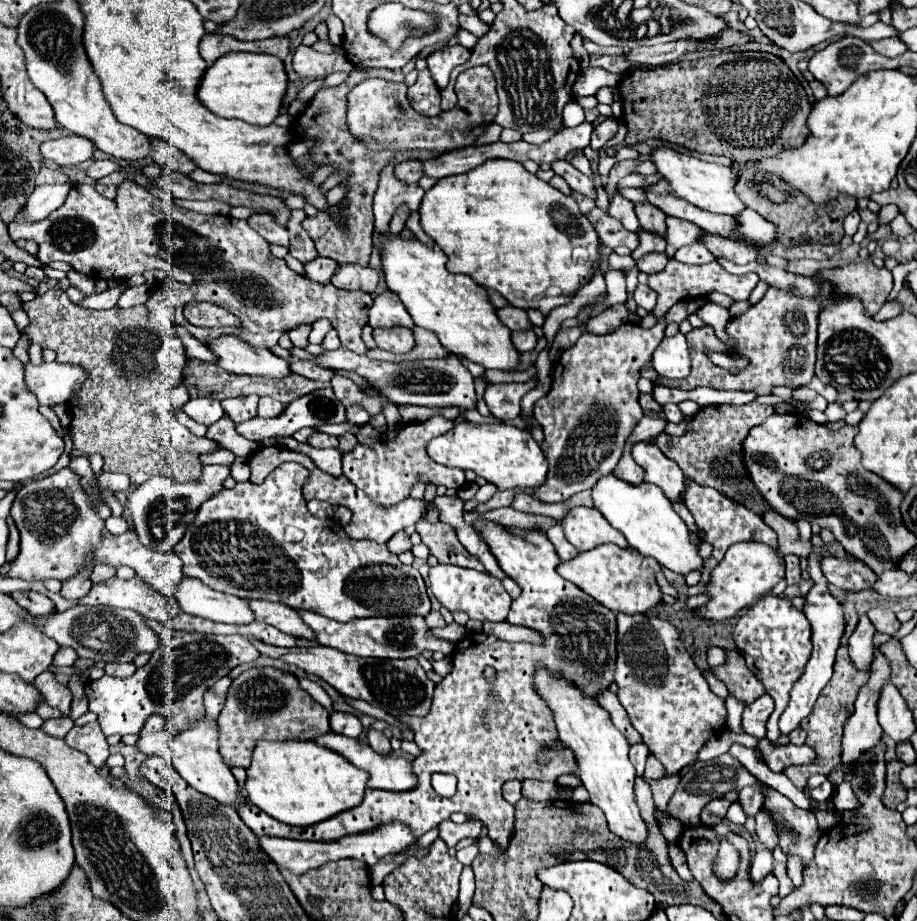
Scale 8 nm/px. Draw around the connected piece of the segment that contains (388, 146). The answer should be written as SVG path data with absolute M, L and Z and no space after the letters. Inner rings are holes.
M474 66L456 78L458 104L450 112L442 112L436 118L418 114L408 100L406 82L388 82L384 78L366 78L356 84L348 94L348 128L362 146L380 150L432 150L452 152L458 148L472 146L476 132L484 130L484 124L492 124L498 114L496 80L488 66Z

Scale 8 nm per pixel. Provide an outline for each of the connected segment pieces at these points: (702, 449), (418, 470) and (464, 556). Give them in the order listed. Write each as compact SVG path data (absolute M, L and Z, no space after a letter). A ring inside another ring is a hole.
M762 404L708 406L708 408L700 408L692 424L688 426L686 434L670 436L666 432L660 432L652 440L668 458L672 458L682 468L682 472L690 480L702 486L712 486L718 492L730 496L732 500L742 502L752 512L762 514L766 510L766 502L750 482L746 468L742 464L742 440L746 438L752 426L762 424L772 412L774 412L772 406L762 406Z
M434 416L418 424L404 424L398 428L398 436L394 442L378 442L374 448L356 444L350 452L342 456L342 468L357 488L364 490L374 502L382 506L392 504L392 488L394 488L394 504L408 498L410 488L418 482L418 476L422 478L422 482L432 482L436 486L444 484L446 488L460 488L466 482L464 470L440 466L426 454L426 442L438 434L448 432L452 426L454 422L442 416Z
M420 520L416 524L416 532L422 538L422 544L430 548L430 554L438 558L442 564L454 564L454 566L464 566L464 568L474 568L474 570L484 570L482 562L476 560L472 554L462 548L454 528L446 522L428 522Z

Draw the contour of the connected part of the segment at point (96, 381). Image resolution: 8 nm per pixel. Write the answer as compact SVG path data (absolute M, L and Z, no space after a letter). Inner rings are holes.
M52 288L46 294L38 296L32 302L24 304L24 312L30 318L30 326L24 330L34 344L42 348L50 348L56 352L56 362L62 364L80 364L84 366L90 376L80 388L74 398L70 398L68 408L72 414L72 442L74 448L70 456L90 456L94 452L102 454L104 458L104 472L122 472L130 476L134 486L142 484L150 476L168 476L178 482L196 480L200 476L202 464L198 454L184 452L184 450L170 450L162 448L158 440L152 436L148 426L148 416L142 408L142 398L178 386L182 382L182 370L186 368L186 354L180 338L172 332L160 332L160 328L148 320L148 310L144 304L132 308L110 308L110 310L88 310L78 304L72 304L62 288Z

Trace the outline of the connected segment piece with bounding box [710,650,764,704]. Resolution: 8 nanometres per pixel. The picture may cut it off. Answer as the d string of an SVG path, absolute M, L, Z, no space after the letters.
M726 650L726 662L710 670L728 686L730 696L740 700L742 704L752 704L758 696L764 694L762 682L746 668L744 656L738 650Z

